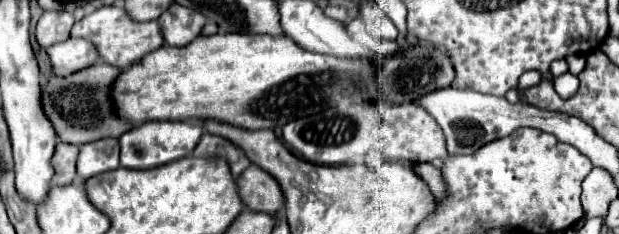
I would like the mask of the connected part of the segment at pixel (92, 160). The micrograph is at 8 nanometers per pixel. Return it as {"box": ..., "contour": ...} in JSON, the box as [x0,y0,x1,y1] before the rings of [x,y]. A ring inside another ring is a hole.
{"box":[76,138,120,180],"contour":[[[104,138],[80,146],[80,154],[76,160],[76,174],[82,180],[116,168],[120,168],[118,138]]]}

